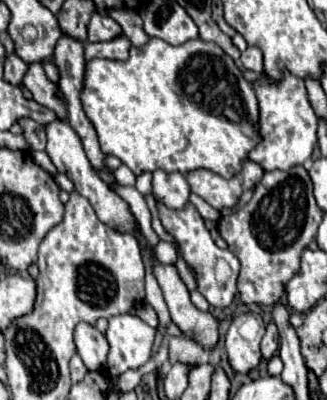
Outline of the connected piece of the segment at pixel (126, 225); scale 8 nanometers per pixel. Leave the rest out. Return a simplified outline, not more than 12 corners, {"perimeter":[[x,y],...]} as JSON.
{"perimeter":[[45,124],[59,172],[91,202],[99,220],[135,234],[129,206],[99,178],[77,132]]}

